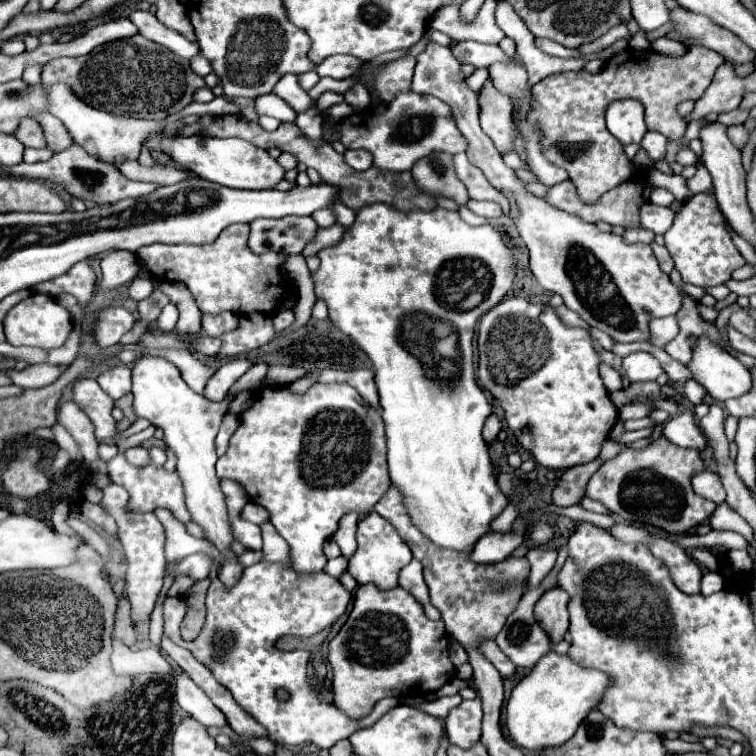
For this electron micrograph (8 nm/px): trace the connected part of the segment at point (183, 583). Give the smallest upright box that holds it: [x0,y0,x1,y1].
[167,575,195,597]

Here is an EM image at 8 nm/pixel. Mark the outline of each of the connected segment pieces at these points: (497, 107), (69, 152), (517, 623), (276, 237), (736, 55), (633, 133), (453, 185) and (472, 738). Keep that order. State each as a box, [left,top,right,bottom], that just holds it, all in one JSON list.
[[479,80,517,154],[7,144,157,204],[497,588,553,668],[249,216,317,254],[671,8,755,62],[607,100,647,144],[411,152,469,204],[445,700,481,748]]

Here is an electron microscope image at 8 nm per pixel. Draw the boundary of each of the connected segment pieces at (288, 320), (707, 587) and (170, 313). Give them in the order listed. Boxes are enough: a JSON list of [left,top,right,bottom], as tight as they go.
[[273,310,295,332],[701,572,725,596],[157,304,179,332]]

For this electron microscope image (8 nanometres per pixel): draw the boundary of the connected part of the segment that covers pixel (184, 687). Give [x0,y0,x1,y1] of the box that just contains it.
[173,670,227,726]

